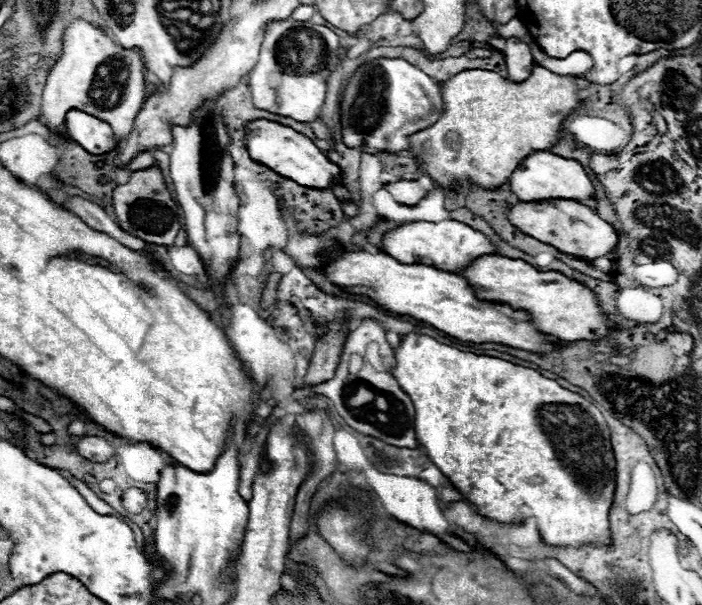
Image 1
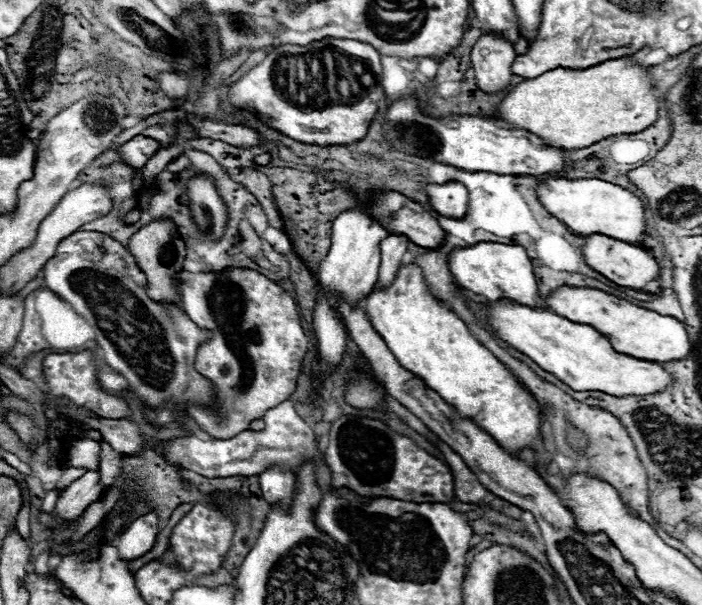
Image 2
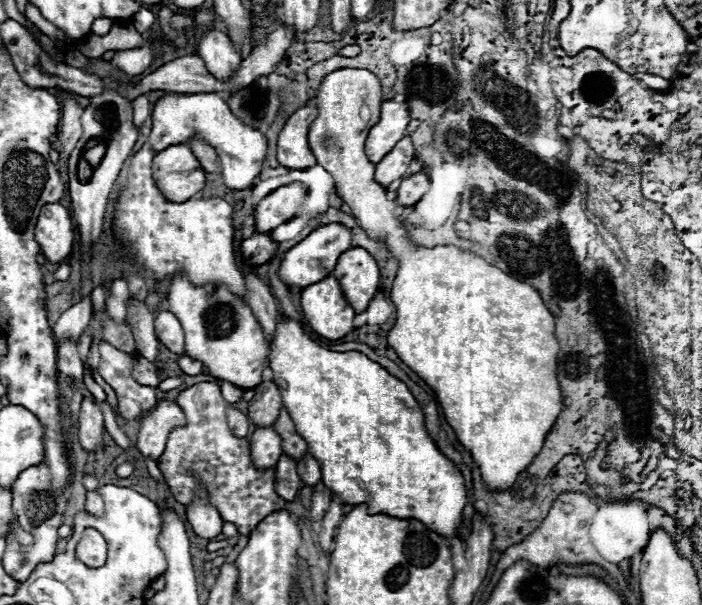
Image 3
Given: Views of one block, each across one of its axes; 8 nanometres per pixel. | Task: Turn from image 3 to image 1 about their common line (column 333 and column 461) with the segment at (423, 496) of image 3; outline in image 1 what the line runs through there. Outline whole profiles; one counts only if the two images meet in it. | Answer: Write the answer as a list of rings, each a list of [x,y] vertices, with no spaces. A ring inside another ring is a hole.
[[[414,332],[406,334],[400,340],[398,348],[394,348],[394,360],[396,360],[396,366],[392,368],[392,374],[394,374],[394,378],[398,378],[398,384],[402,386],[402,390],[406,390],[406,394],[410,396],[410,400],[414,402],[414,408],[416,408],[414,432],[416,432],[418,444],[422,446],[426,456],[440,468],[440,472],[444,476],[448,476],[448,480],[452,480],[452,484],[462,492],[462,496],[466,496],[466,500],[470,504],[474,504],[474,508],[480,514],[484,514],[492,520],[498,520],[498,522],[524,522],[526,518],[534,516],[540,536],[552,546],[580,546],[584,542],[596,542],[596,544],[610,542],[608,512],[610,512],[610,506],[614,500],[614,488],[616,488],[616,460],[612,454],[610,430],[606,426],[606,420],[592,402],[588,402],[586,398],[582,398],[576,392],[562,388],[556,380],[544,378],[536,370],[516,366],[512,362],[500,360],[494,356],[464,354],[462,350],[440,344],[438,340],[434,340],[426,334],[414,334]]]

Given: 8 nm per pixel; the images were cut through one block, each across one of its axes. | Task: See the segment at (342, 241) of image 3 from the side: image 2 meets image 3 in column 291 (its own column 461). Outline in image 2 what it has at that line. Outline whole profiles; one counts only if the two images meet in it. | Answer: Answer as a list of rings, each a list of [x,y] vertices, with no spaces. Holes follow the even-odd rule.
[[[478,242],[470,248],[458,248],[450,254],[448,260],[450,272],[458,284],[466,290],[486,296],[488,300],[512,300],[516,304],[536,308],[538,306],[538,284],[532,270],[532,262],[526,256],[526,250],[516,244],[498,244],[498,242]]]

